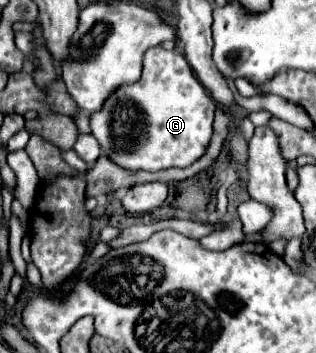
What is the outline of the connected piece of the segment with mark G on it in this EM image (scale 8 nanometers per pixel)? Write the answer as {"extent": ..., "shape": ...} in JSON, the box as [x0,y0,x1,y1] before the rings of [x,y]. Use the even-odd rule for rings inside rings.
{"extent":[90,47,216,171],"shape":[[[152,47],[144,55],[142,77],[136,83],[118,87],[104,101],[102,109],[90,117],[90,127],[92,127],[92,135],[100,143],[102,153],[122,169],[128,169],[128,171],[162,171],[162,169],[170,169],[170,167],[182,169],[182,167],[190,167],[194,161],[198,161],[206,153],[210,137],[212,137],[214,109],[216,109],[216,103],[212,101],[206,87],[196,79],[196,75],[192,73],[192,67],[184,59],[184,55],[174,53],[174,51],[166,51],[164,47]],[[120,107],[124,107],[128,111],[132,107],[136,107],[136,113],[140,117],[138,125],[134,127],[136,139],[132,139],[132,149],[118,149],[116,147],[116,131],[112,129],[112,123],[114,123],[114,113],[120,111]]]}

